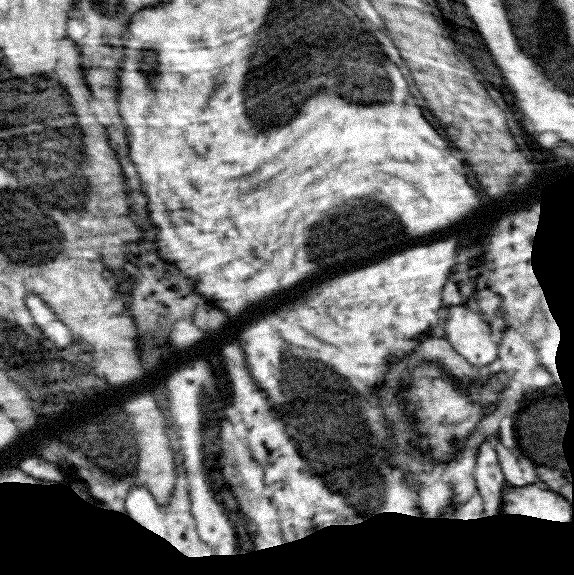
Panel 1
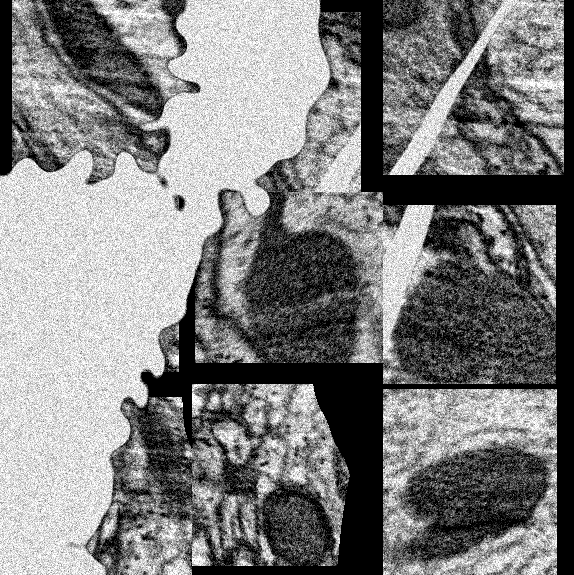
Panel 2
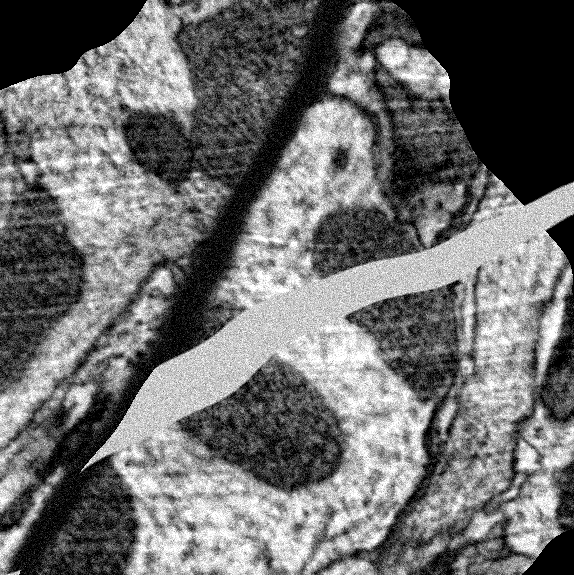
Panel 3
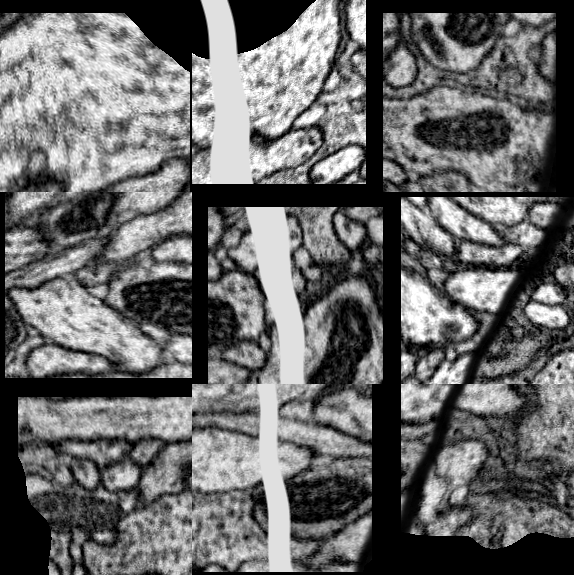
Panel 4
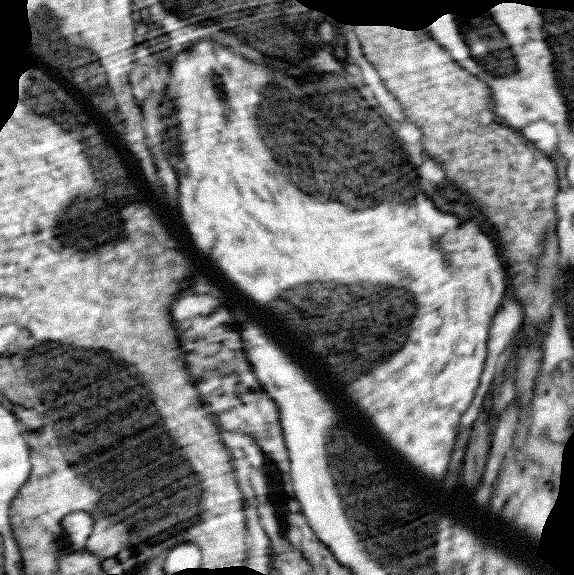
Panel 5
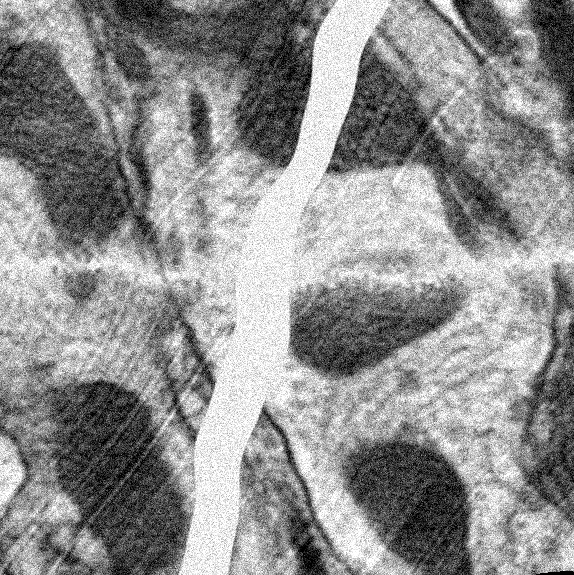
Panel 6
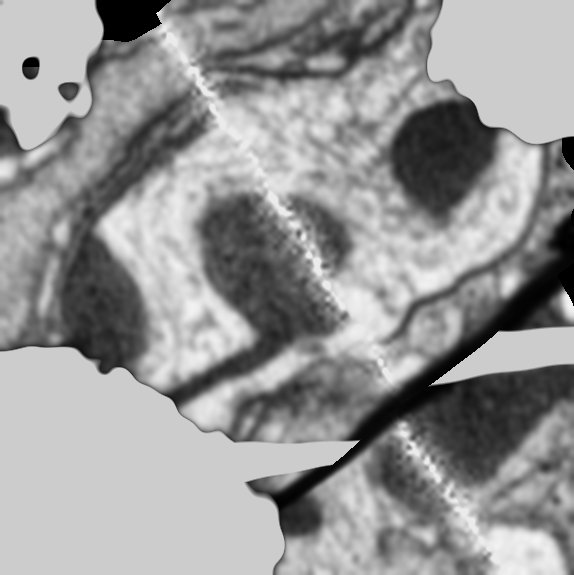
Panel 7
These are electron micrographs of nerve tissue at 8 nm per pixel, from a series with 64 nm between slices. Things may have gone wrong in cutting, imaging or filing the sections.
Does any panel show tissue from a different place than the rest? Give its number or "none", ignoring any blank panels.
4

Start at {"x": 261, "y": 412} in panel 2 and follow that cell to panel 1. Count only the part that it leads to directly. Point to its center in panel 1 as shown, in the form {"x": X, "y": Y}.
{"x": 489, "y": 302}

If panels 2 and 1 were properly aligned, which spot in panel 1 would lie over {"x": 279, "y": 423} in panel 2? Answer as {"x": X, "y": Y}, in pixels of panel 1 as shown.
{"x": 519, "y": 325}

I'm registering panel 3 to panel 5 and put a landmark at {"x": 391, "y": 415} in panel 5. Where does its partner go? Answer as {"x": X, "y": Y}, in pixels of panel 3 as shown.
{"x": 216, "y": 517}

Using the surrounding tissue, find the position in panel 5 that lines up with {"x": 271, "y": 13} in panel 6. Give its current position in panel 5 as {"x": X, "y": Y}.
{"x": 297, "y": 29}

